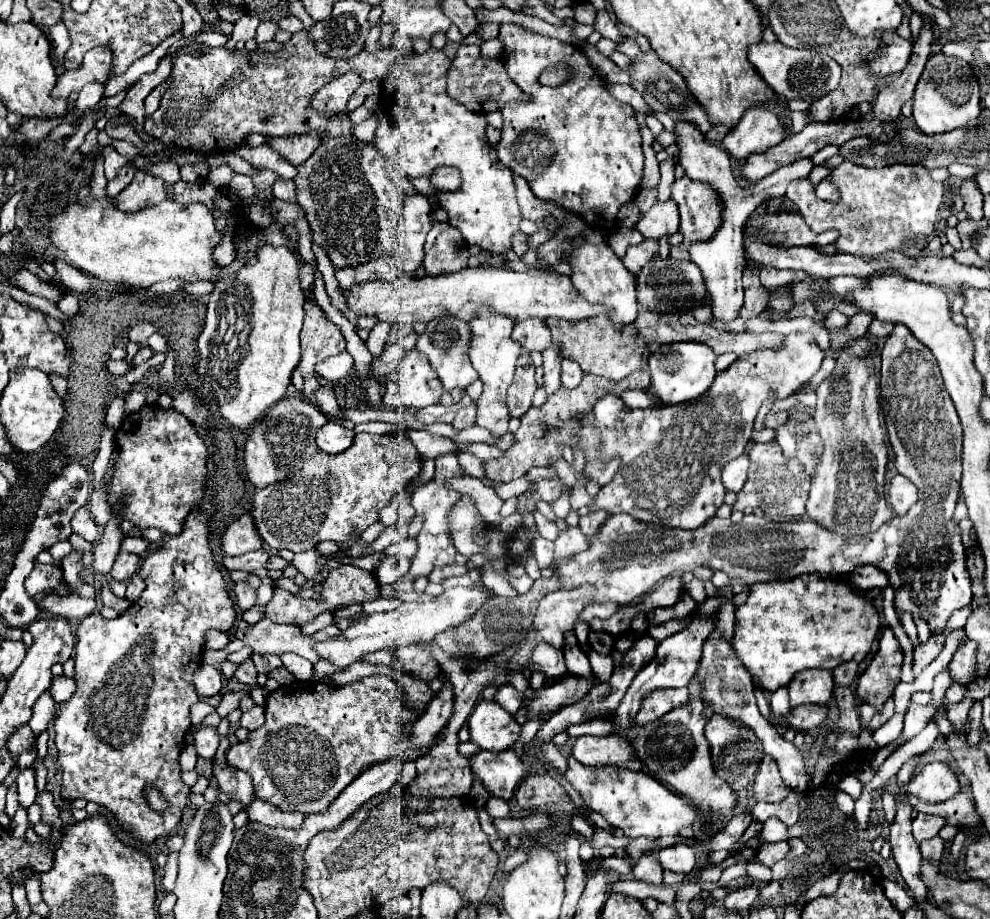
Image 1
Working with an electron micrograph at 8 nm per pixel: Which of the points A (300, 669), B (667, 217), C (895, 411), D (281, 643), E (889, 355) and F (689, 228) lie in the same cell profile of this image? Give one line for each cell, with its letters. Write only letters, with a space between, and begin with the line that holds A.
A
B
C E
D
F

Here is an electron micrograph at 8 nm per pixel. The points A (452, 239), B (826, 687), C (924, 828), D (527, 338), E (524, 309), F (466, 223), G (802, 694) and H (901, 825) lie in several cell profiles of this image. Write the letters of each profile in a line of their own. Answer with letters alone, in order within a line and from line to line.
A
B G
C
D
E
F
H

